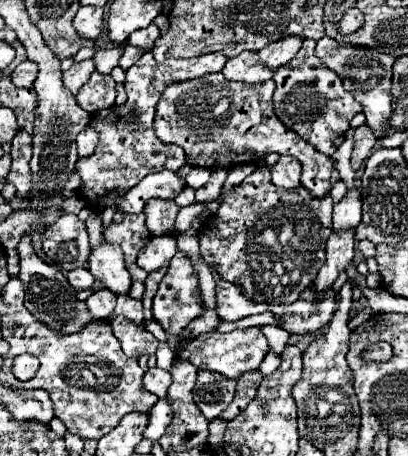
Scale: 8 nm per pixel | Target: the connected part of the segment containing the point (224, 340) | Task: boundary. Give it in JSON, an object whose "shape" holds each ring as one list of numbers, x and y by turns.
{"shape":[[259,327,235,329,231,333,203,333,187,341,187,361,191,361,197,369,217,371,231,379,237,379,245,371,257,369,263,357,267,355,267,351,269,351,269,345,265,335,259,331]]}

